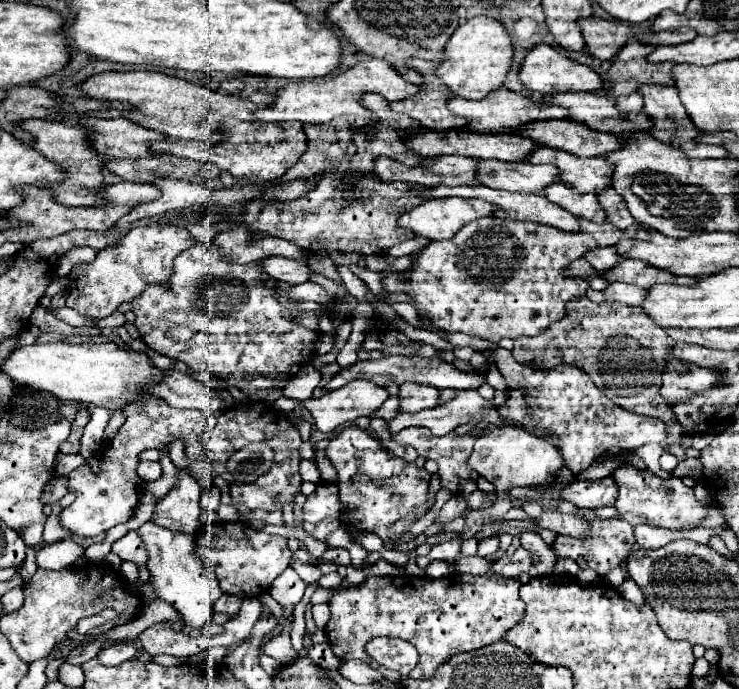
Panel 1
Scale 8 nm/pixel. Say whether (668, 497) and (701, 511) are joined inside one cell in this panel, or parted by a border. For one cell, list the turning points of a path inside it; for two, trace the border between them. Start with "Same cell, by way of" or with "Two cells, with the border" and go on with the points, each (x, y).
Same cell, by way of (685, 507)

